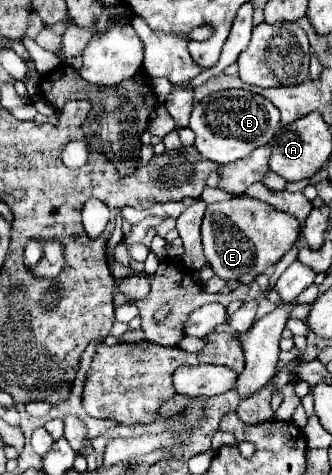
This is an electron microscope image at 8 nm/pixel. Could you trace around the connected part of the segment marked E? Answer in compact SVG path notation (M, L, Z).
M240 196L216 206L208 206L202 222L204 254L222 280L234 280L242 284L254 282L266 268L274 266L298 240L300 222L294 216L272 208L268 202Z

